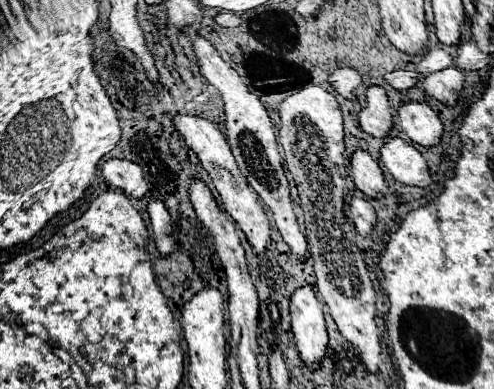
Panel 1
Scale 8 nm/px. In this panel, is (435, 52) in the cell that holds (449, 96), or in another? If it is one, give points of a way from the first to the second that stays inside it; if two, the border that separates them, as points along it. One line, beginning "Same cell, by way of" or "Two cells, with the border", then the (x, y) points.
Two cells, with the border (422, 77), (429, 75), (430, 73), (435, 73), (436, 71), (442, 71), (442, 69), (446, 69), (446, 67), (450, 67), (450, 65), (453, 65)

